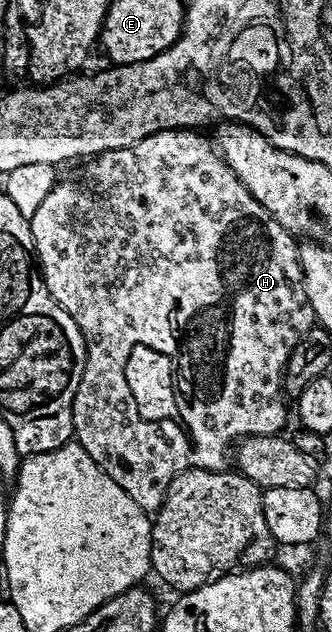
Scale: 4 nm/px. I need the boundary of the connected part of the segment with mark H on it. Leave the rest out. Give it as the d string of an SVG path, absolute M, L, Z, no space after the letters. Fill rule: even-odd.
M192 128L160 130L157 134L151 134L142 140L138 140L133 146L118 148L117 150L107 150L101 154L89 157L87 161L83 163L85 166L81 168L80 175L78 175L77 178L68 178L65 182L64 179L57 181L56 185L43 200L42 204L38 205L38 210L34 212L31 218L32 239L36 245L36 261L40 268L41 279L46 284L46 288L54 301L56 301L63 310L70 312L74 324L78 324L78 328L84 337L86 364L84 365L84 371L82 372L82 380L78 384L78 392L74 396L74 408L72 409L72 415L74 416L72 433L75 441L79 442L82 448L86 448L86 452L90 452L90 460L94 460L98 464L98 468L102 468L102 472L106 472L106 476L110 476L110 480L114 480L114 484L118 484L118 488L122 488L126 492L126 496L130 496L130 500L134 500L134 504L138 504L145 512L155 512L159 510L160 505L164 502L168 486L182 472L186 472L187 470L228 470L230 463L234 458L234 447L239 443L241 438L280 434L281 431L283 431L283 426L288 422L288 414L290 418L290 406L286 401L284 392L284 369L286 368L286 364L290 360L290 354L294 352L296 345L304 339L306 332L310 332L314 325L312 305L306 296L304 273L300 267L300 246L298 245L297 239L289 230L282 228L282 224L278 224L278 220L274 220L274 216L270 216L270 212L266 212L266 208L262 208L262 204L258 204L258 200L254 200L254 196L250 196L250 192L242 184L242 180L238 180L238 176L234 176L234 172L224 162L224 158L221 156L219 150L216 149L215 145L213 145L209 139L207 142L202 135L196 133L200 132L197 132ZM136 348L148 348L148 350L156 352L156 354L160 354L162 358L168 360L168 366L170 366L170 392L172 392L172 400L174 400L174 412L172 412L172 414L148 418L148 416L144 416L144 414L140 412L138 402L136 402L136 396L134 396L132 386L130 386L130 382L128 382L128 364L130 364L130 358L132 358L132 354L134 354Z

